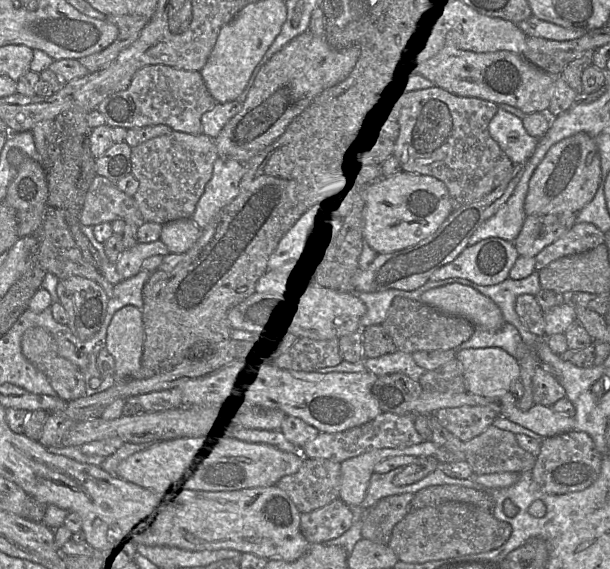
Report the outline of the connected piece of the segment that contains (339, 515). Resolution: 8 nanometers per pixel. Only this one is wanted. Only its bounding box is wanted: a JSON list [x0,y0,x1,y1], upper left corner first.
[301,498,354,544]

